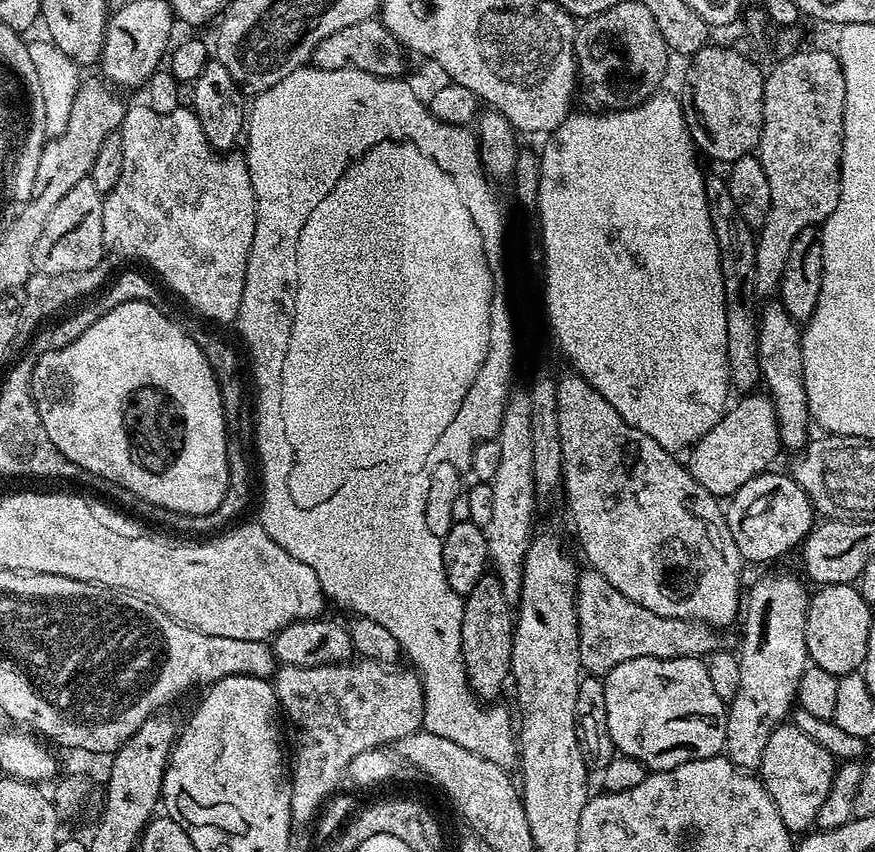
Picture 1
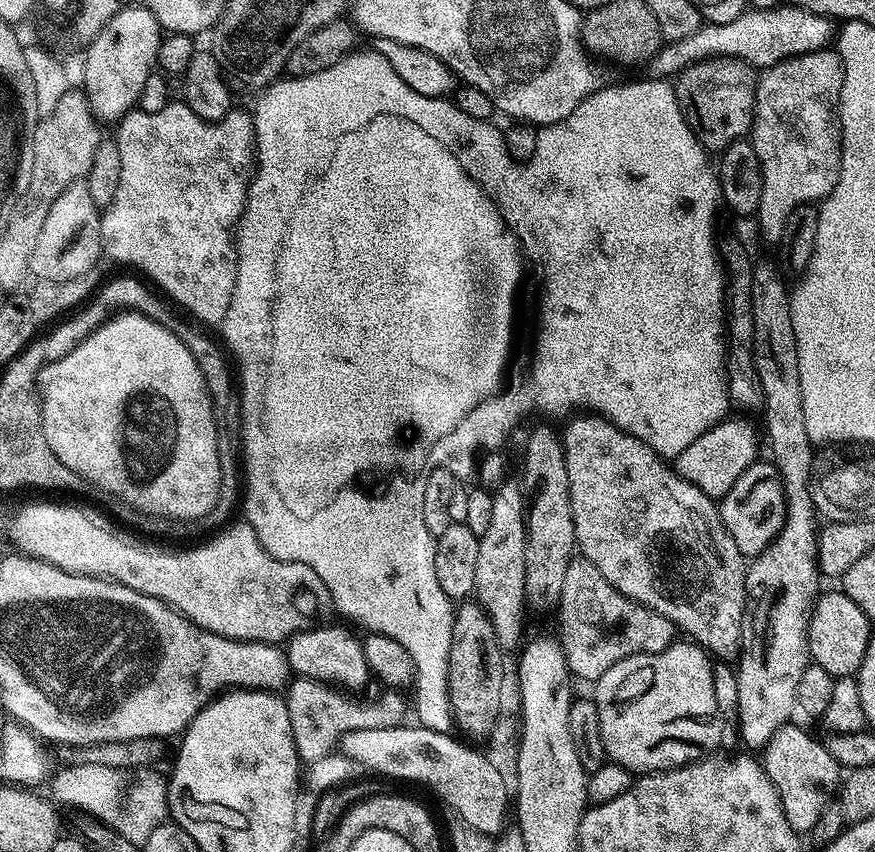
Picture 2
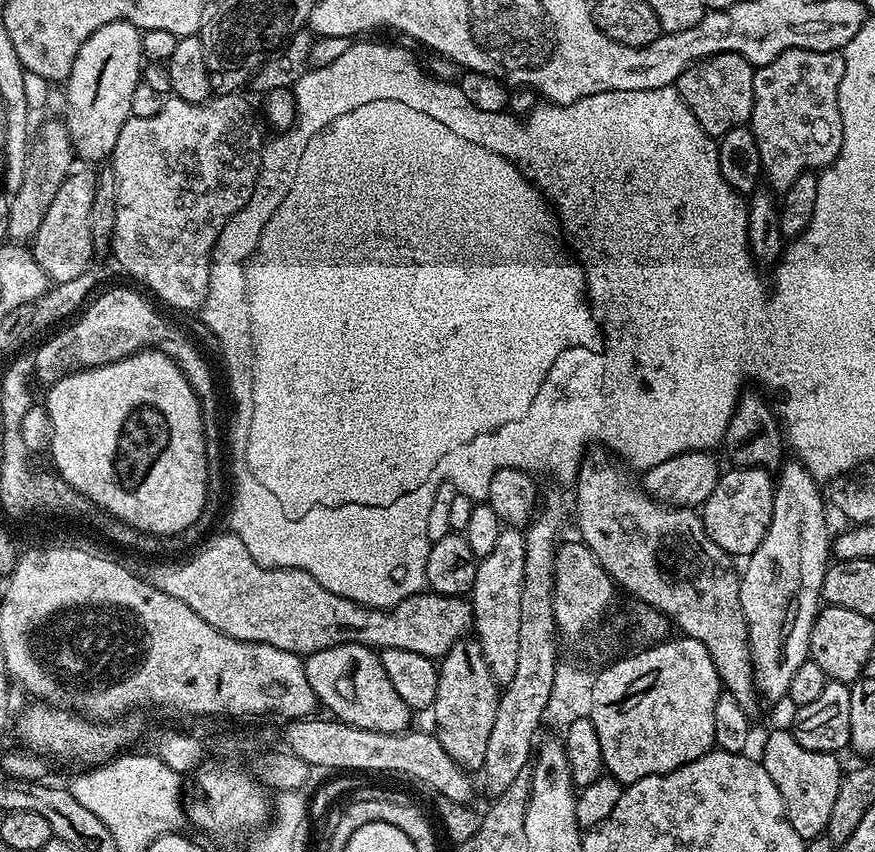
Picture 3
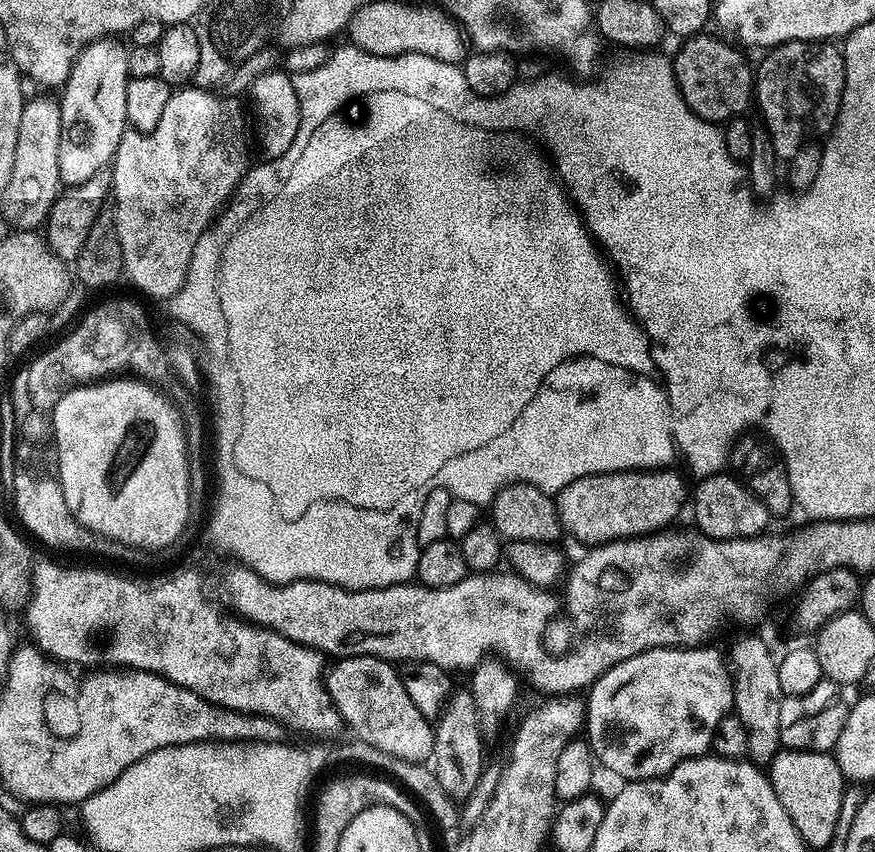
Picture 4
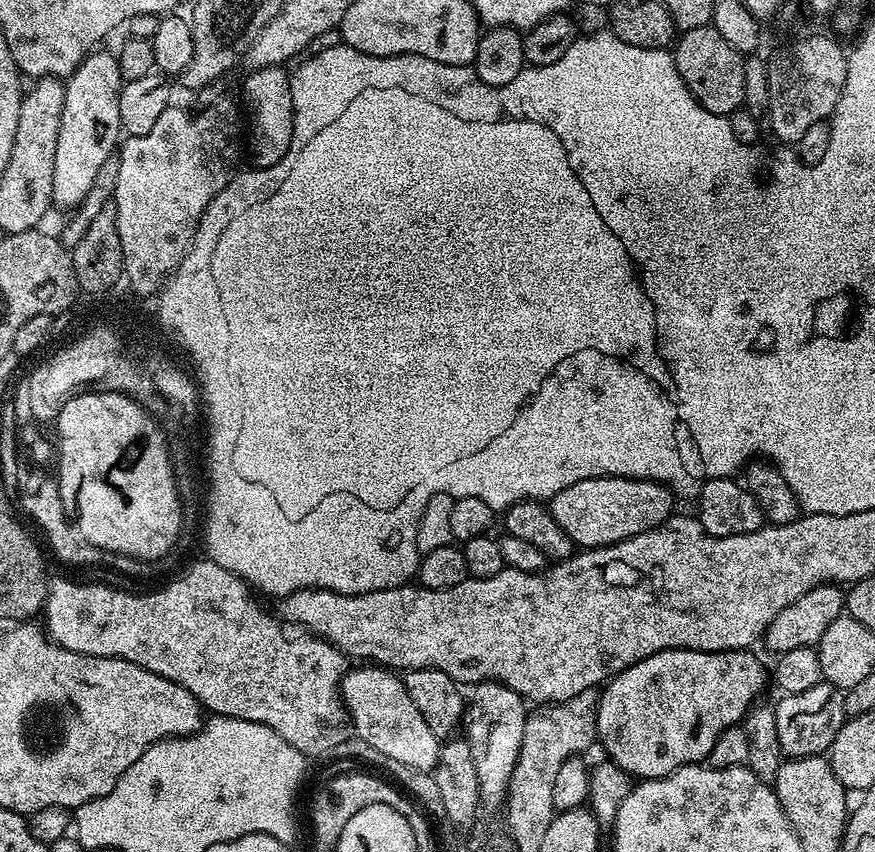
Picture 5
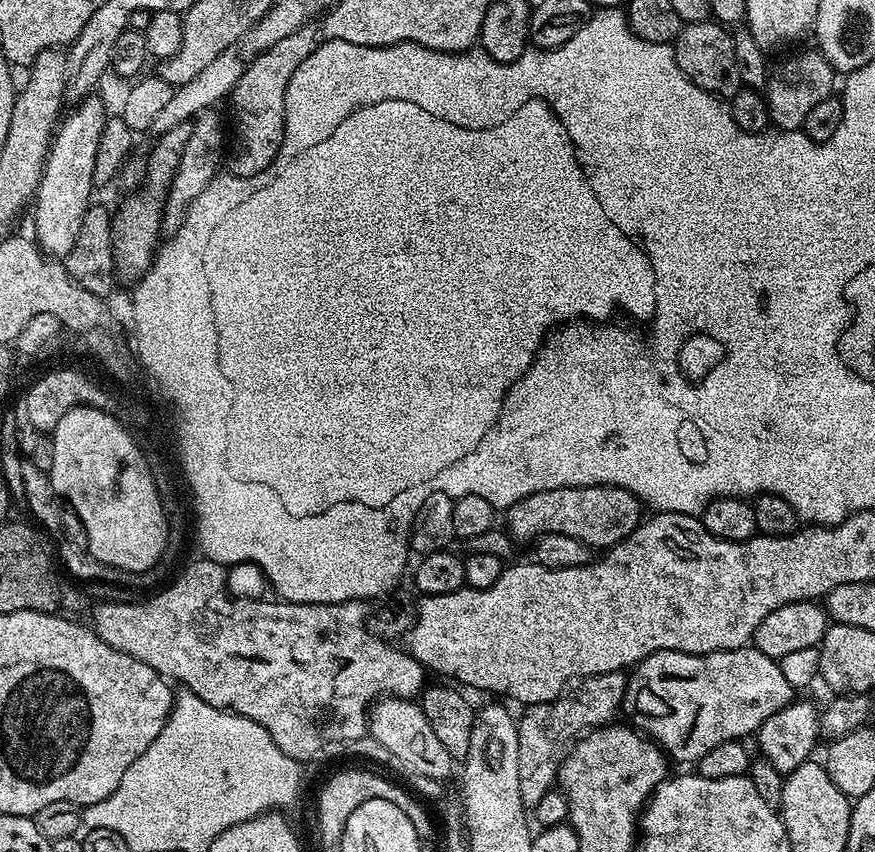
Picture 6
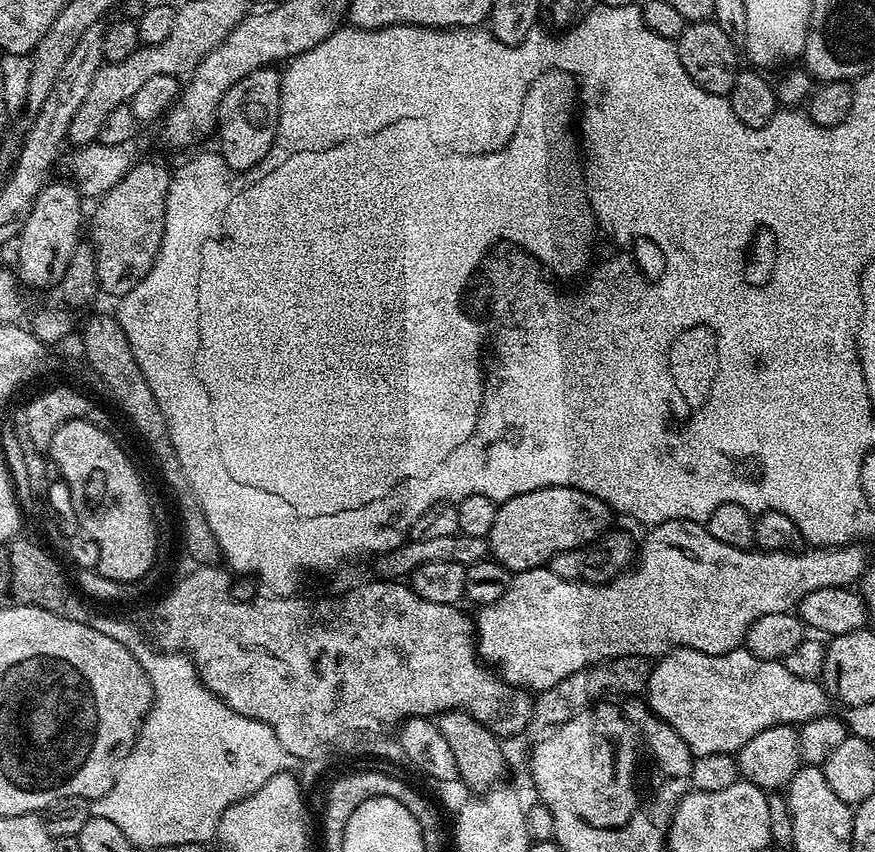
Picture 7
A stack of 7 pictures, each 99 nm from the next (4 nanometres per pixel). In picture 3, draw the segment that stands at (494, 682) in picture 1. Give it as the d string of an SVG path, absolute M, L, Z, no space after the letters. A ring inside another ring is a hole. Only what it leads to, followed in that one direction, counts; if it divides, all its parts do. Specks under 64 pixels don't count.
M462 639L439 661L438 694L430 709L430 715L436 719L434 735L442 750L446 750L446 754L469 774L483 769L500 695L501 689L490 674L490 666L486 666L479 641Z

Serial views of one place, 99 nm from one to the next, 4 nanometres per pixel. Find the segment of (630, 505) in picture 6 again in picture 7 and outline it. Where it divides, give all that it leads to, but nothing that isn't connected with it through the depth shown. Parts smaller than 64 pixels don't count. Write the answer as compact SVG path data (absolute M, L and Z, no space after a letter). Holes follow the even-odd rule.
M539 488L503 501L494 514L494 526L487 536L491 559L515 574L528 568L543 568L554 554L592 544L613 527L612 507L602 498L577 488Z

